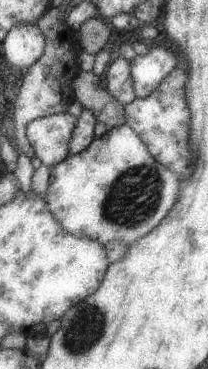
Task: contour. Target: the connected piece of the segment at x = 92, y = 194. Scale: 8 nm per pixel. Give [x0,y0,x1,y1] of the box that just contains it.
[46,123,179,247]

